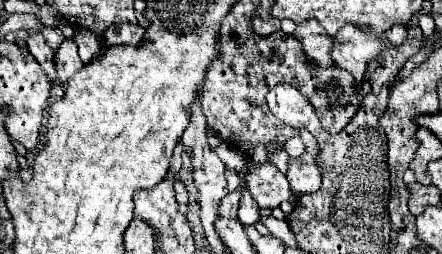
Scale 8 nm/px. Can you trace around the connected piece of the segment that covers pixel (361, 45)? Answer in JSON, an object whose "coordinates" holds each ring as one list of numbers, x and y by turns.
{"coordinates":[[345,25,337,35,333,37,331,57,333,63,353,75,353,83,357,87,363,81,367,63,375,59,383,51,383,43,379,35,373,35,369,31,361,31,355,25]]}

